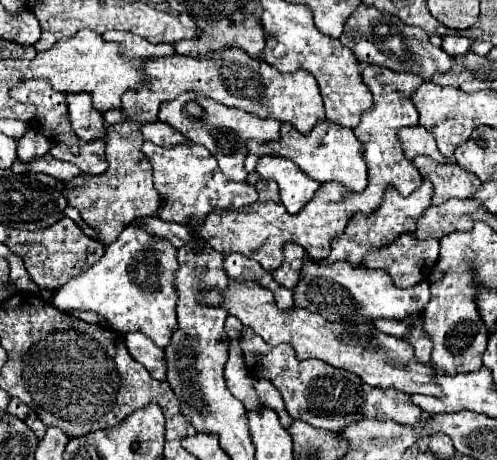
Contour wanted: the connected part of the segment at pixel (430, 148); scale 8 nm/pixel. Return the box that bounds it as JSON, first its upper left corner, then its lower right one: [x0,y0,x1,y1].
[399,126,447,162]

